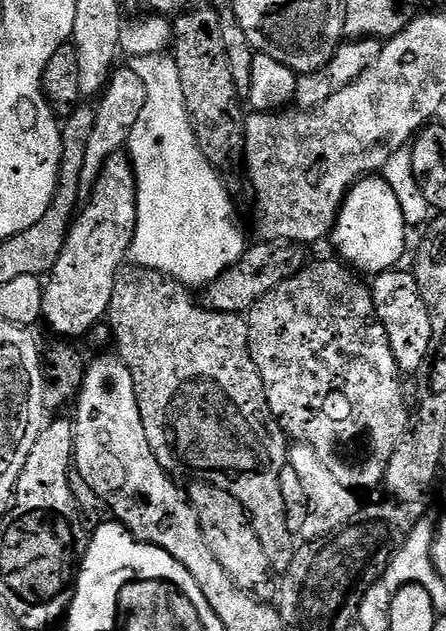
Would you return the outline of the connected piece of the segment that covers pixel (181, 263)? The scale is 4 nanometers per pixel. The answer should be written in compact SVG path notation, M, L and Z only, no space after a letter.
M173 55L136 57L129 61L128 66L140 78L146 91L144 110L140 110L140 118L136 118L136 126L132 126L128 141L128 155L134 163L138 183L136 234L132 238L129 263L162 272L187 286L211 284L214 280L219 280L244 255L248 247L248 240L242 237L242 232L234 221L230 192L222 185L223 177L210 165L208 158L200 154L200 146L196 146L196 134L192 130L184 102L184 86L180 86L180 70Z

